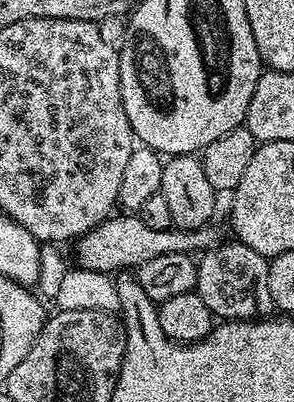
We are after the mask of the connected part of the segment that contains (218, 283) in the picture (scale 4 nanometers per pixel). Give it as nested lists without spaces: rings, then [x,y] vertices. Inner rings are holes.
[[[232,239],[207,248],[197,260],[196,295],[202,298],[212,315],[222,321],[255,319],[273,312],[269,289],[269,258]]]

